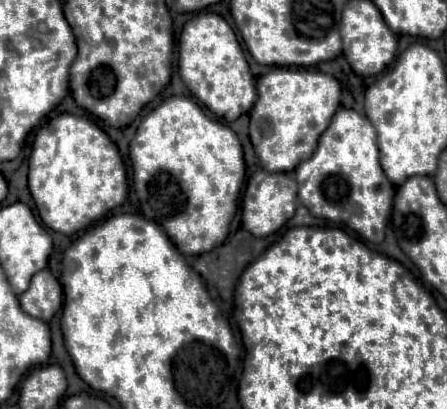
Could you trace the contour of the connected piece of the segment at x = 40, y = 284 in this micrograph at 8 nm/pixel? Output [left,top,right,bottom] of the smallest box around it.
[19,270,61,322]

